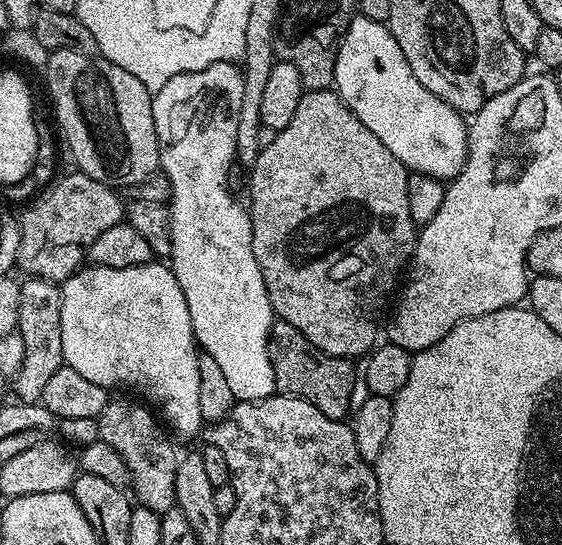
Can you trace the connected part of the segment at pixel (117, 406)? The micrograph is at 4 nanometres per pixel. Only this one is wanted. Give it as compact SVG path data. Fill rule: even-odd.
M109 399L107 406L98 417L98 430L100 439L114 446L118 454L122 454L122 460L126 462L132 475L130 488L134 493L135 503L139 507L163 514L176 507L174 474L178 451L176 452L175 446L168 441L169 433L162 427L153 409L143 403L140 404L135 404L132 400ZM134 491L136 491L136 496Z

